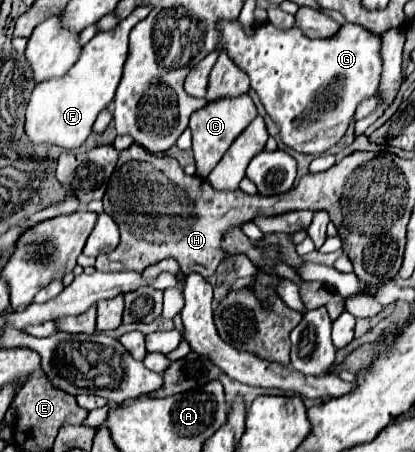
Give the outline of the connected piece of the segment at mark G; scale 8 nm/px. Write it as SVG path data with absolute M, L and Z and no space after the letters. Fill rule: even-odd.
M237 20L233 22L221 22L219 24L223 38L219 42L219 50L227 48L229 56L237 62L239 68L243 68L251 78L251 88L257 90L267 114L275 120L275 124L281 130L281 140L289 148L305 154L323 154L331 146L335 146L343 134L347 132L355 110L361 100L375 96L381 84L381 36L357 26L345 22L337 34L329 38L307 38L297 26L291 30L279 30L273 24L259 24L255 28L255 34L247 38L247 34L241 30L241 24Z

